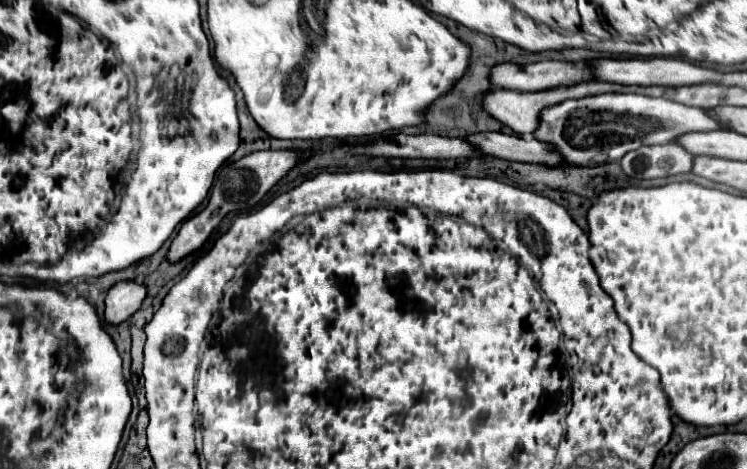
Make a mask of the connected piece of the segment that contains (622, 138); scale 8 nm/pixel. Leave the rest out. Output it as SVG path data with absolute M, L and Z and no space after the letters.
M609 92L579 100L571 98L543 108L533 138L557 144L565 164L597 166L605 162L619 162L627 152L641 146L669 144L685 132L705 132L717 128L715 120L711 120L703 108L689 108L667 98Z

